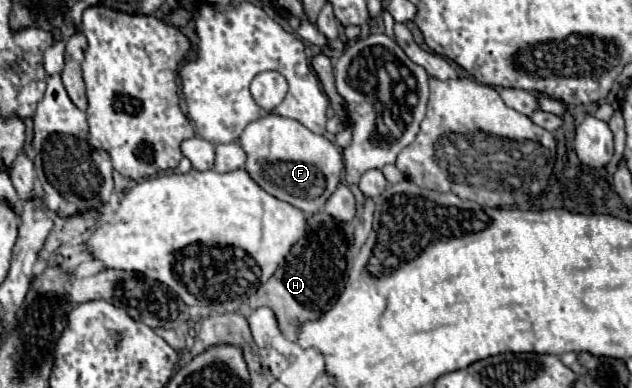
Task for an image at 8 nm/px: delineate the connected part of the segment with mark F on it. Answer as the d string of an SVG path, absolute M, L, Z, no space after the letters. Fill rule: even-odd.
M270 112L244 128L240 146L248 156L244 170L250 178L254 178L262 190L274 194L274 198L290 202L308 216L318 212L340 184L340 172L344 168L342 150L296 120Z

